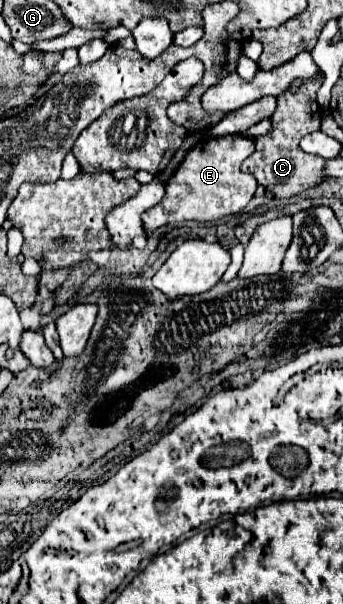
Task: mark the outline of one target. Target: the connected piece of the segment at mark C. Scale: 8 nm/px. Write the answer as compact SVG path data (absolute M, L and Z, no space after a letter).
M319 70L317 76L303 80L303 84L297 88L297 92L291 92L287 88L279 98L277 98L277 110L271 118L271 132L265 136L259 136L255 140L255 152L243 162L245 172L251 172L259 184L267 188L277 198L287 198L293 194L301 194L303 190L319 184L325 180L323 166L325 160L313 154L307 154L299 148L299 140L309 134L319 130L321 124L321 110L317 104L317 90L321 88L325 80L325 74Z

